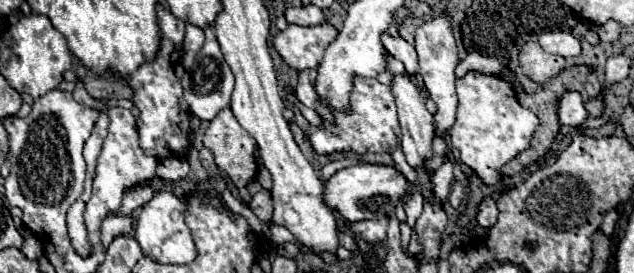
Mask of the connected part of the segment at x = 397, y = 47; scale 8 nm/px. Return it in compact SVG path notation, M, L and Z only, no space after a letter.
M382 34L382 44L386 46L386 50L394 56L394 58L398 58L402 64L404 64L404 68L406 68L406 72L414 78L416 76L416 72L418 72L418 56L416 56L416 52L414 52L414 46L412 44L408 44L404 38L394 38L394 36L390 36L390 34Z

